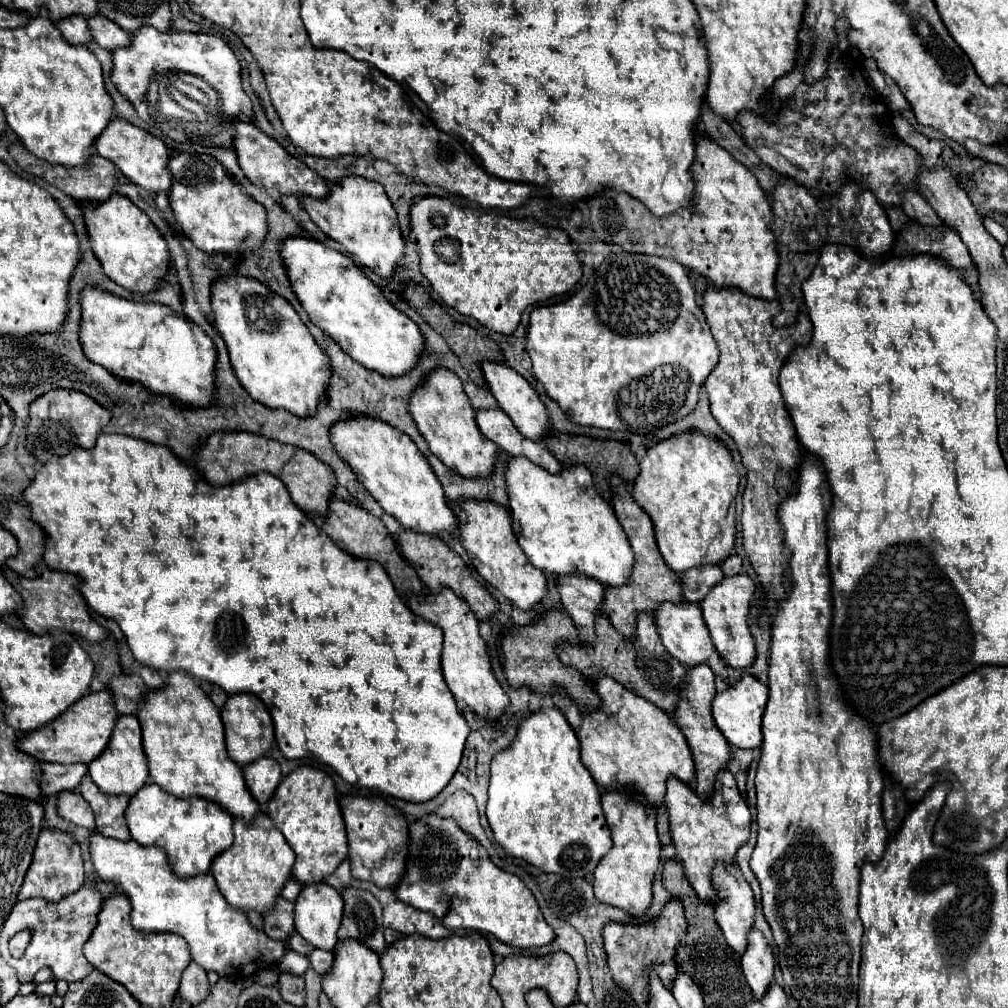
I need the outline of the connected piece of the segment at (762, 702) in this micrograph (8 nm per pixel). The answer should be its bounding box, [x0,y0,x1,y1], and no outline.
[712,674,768,748]

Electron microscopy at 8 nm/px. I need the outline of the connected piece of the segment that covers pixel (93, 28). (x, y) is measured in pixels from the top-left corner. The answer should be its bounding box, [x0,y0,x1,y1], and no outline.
[86,14,130,50]

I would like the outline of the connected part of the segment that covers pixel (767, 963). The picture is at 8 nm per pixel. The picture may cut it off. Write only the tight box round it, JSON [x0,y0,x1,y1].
[742,928,776,998]

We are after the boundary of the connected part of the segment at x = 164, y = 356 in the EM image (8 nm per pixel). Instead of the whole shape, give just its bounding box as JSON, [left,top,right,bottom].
[80,286,214,406]

